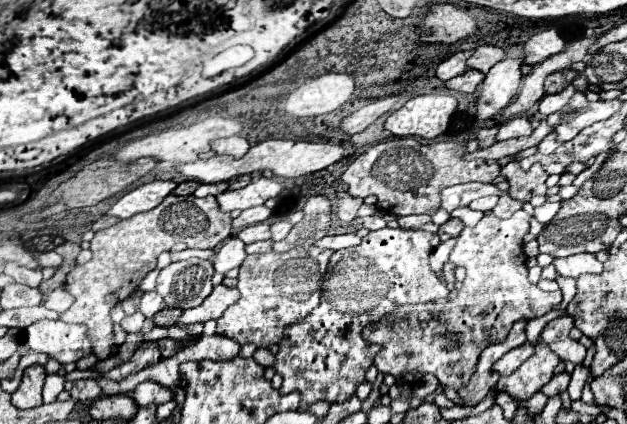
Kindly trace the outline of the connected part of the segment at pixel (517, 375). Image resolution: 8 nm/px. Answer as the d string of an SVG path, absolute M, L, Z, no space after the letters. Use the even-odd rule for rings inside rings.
M538 341L534 357L530 357L526 363L522 363L512 375L500 377L496 383L498 391L510 393L514 399L530 399L536 391L546 385L552 375L554 367L560 363L560 357L550 351L550 347L544 341Z

